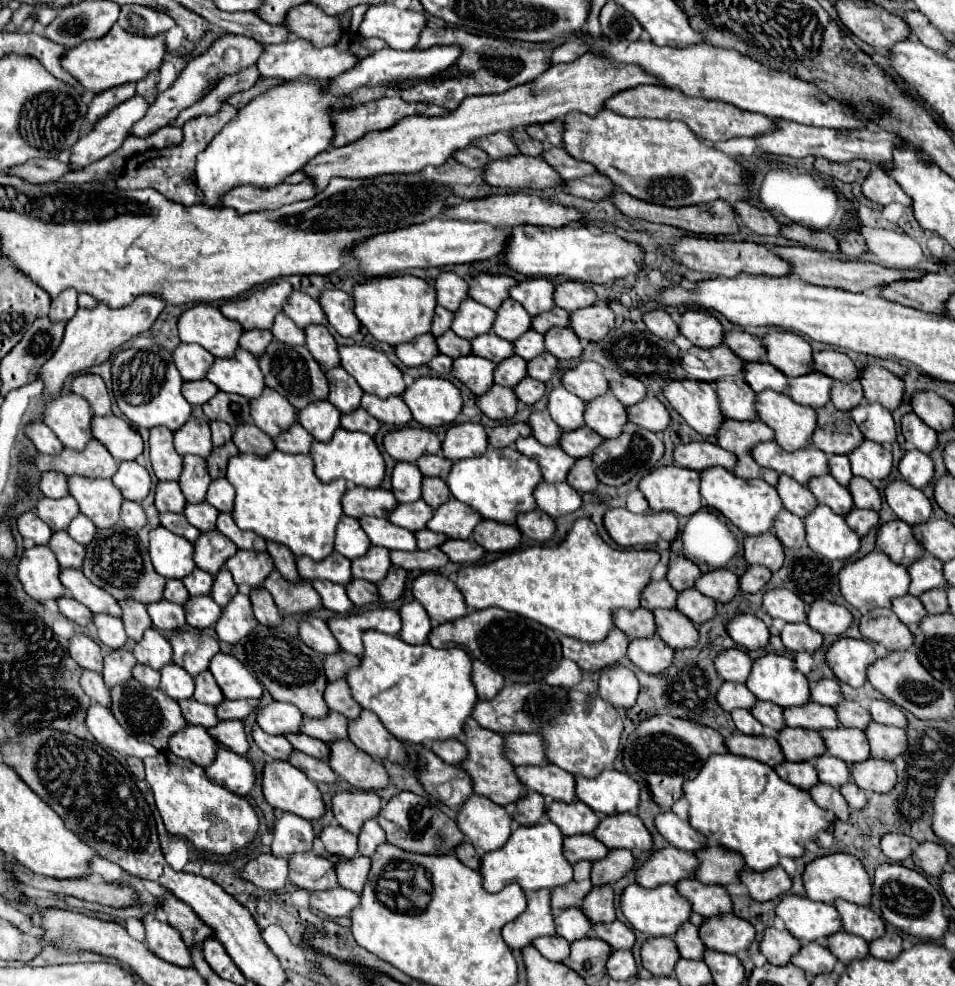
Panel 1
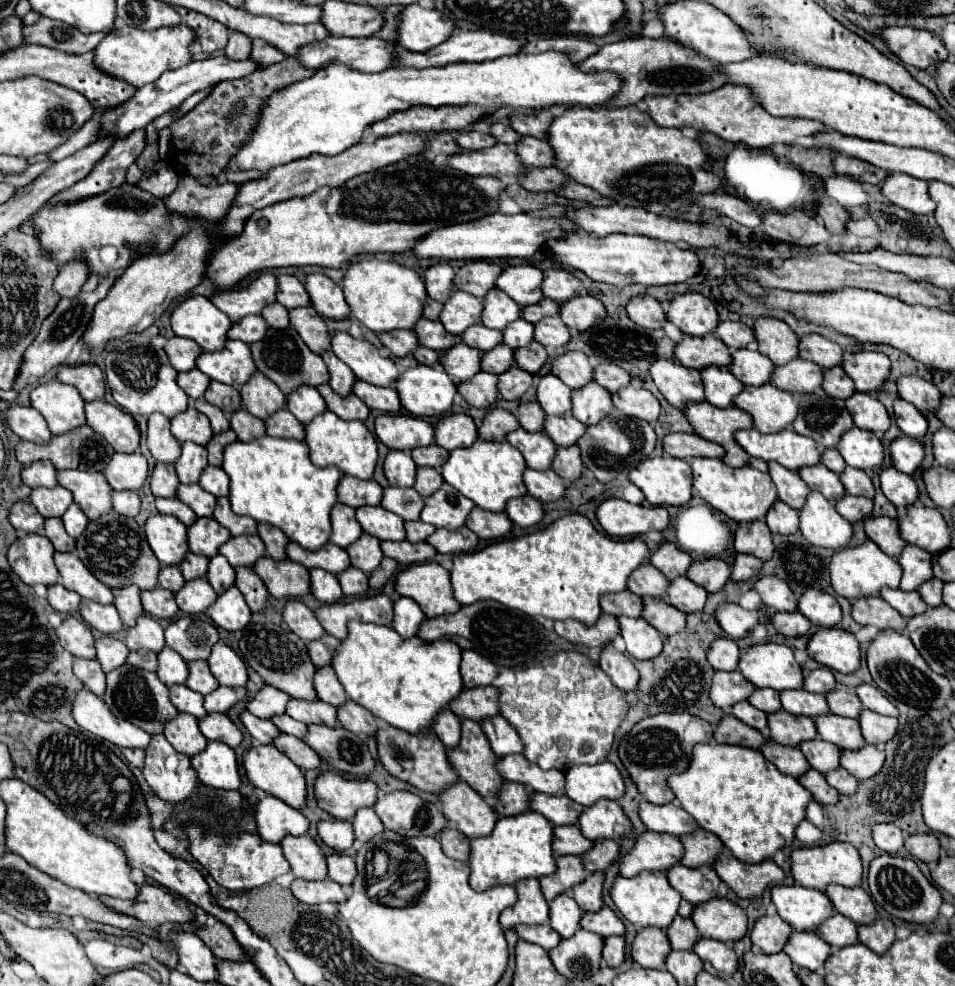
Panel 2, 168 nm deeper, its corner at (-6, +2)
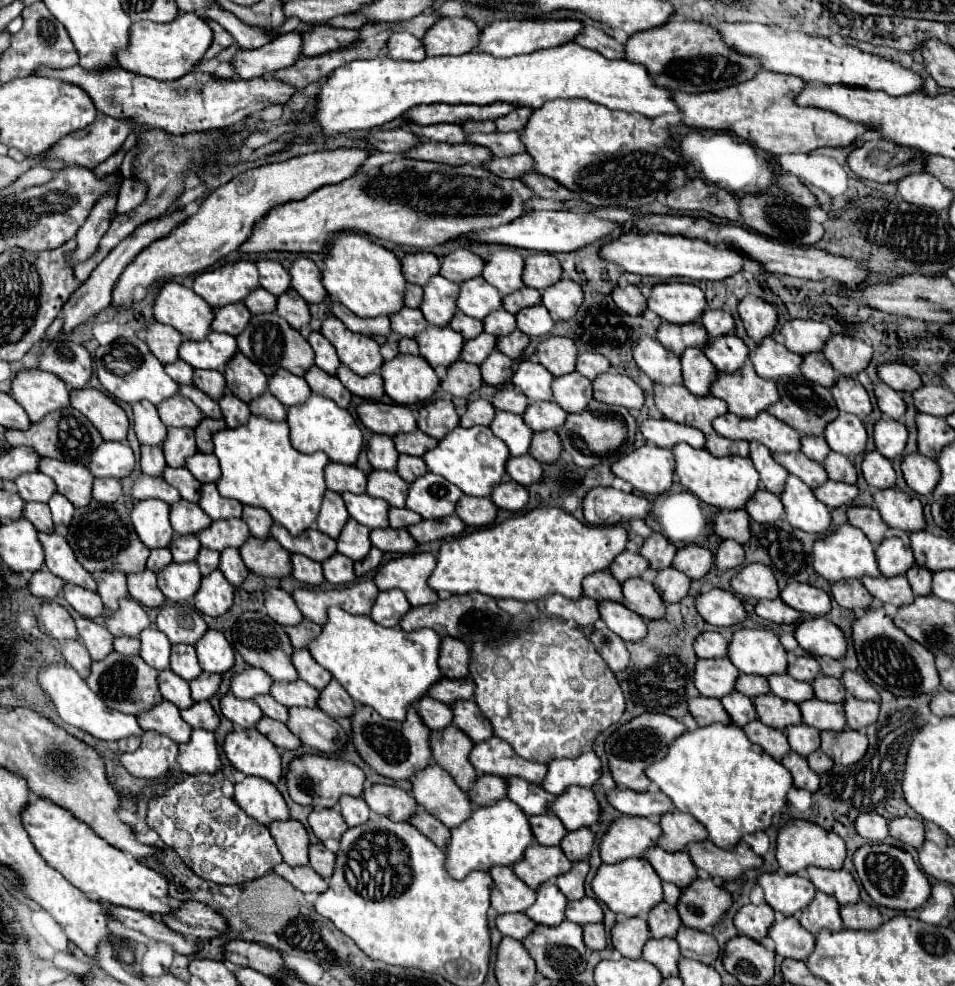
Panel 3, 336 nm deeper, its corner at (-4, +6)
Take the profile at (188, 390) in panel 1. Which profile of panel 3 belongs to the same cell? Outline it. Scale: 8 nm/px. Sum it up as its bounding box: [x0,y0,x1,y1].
[164,359,194,385]

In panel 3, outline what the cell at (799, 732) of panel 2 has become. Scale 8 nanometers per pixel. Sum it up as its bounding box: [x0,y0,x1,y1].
[752,693,802,729]

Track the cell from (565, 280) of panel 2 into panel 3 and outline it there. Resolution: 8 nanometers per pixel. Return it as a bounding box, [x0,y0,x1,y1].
[522,253,562,291]

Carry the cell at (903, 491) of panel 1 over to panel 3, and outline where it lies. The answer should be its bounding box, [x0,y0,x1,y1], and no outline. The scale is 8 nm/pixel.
[860,451,896,489]

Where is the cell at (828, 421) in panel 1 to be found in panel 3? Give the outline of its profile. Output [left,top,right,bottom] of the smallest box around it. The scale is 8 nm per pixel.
[768,373,838,435]

